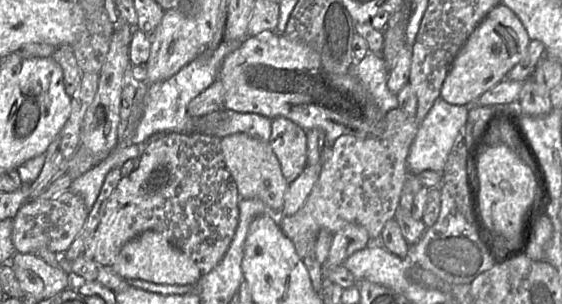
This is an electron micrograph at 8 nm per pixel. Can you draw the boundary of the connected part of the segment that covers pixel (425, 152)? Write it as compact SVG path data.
M439 96L418 127L417 135L407 156L407 169L418 175L424 170L443 172L448 154L459 132L463 129L468 115L465 105L452 105Z

